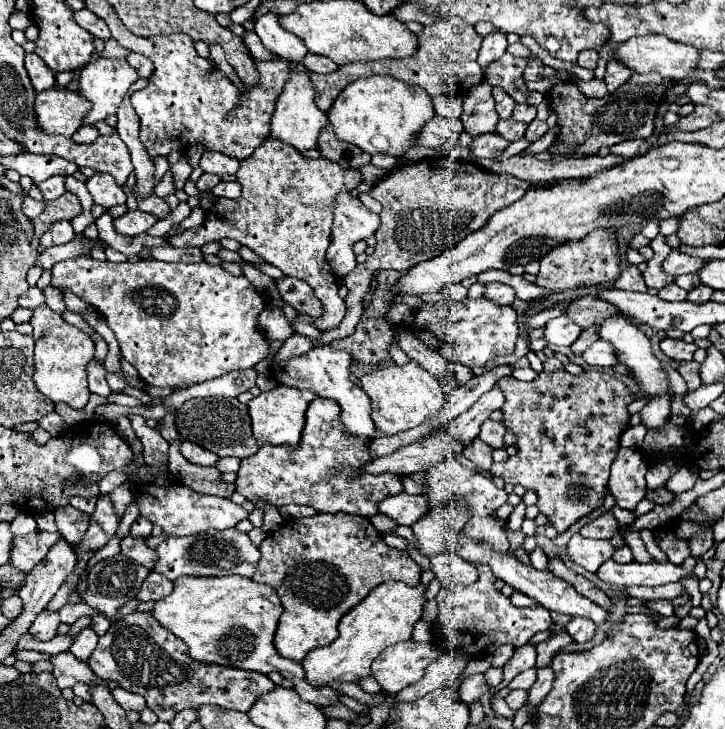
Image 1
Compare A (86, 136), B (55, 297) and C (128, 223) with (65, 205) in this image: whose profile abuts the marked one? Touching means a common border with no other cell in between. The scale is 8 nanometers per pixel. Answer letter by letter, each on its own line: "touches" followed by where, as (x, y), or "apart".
A: apart
B: apart
C: apart

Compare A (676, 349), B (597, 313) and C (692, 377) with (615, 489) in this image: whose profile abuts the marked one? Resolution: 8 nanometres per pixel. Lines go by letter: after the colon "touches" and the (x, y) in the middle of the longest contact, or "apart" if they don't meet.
A: apart
B: apart
C: apart

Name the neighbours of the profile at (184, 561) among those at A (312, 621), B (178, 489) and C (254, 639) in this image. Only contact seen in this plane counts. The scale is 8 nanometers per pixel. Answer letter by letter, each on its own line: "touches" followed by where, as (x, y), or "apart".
A: touches (257, 562)
B: touches (202, 532)
C: touches (213, 576)

